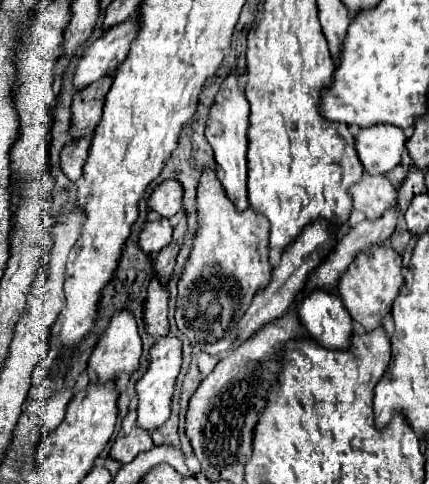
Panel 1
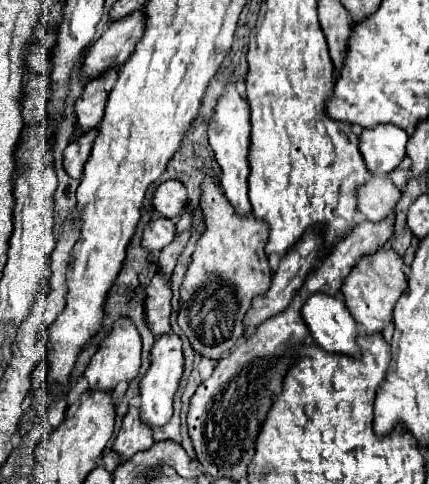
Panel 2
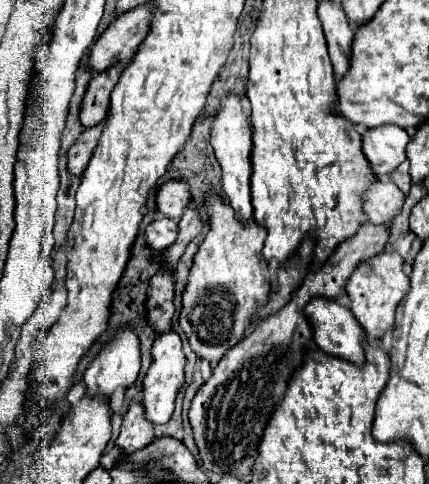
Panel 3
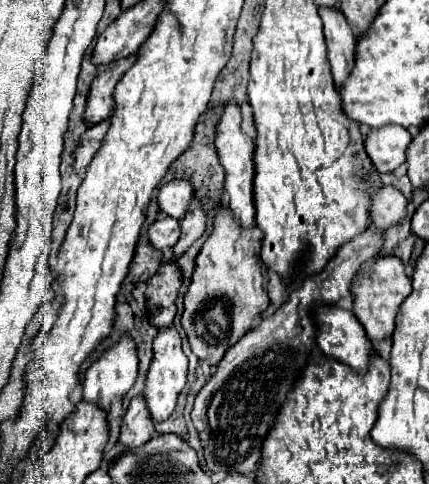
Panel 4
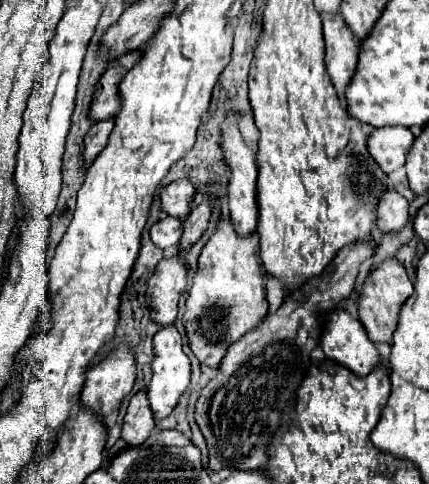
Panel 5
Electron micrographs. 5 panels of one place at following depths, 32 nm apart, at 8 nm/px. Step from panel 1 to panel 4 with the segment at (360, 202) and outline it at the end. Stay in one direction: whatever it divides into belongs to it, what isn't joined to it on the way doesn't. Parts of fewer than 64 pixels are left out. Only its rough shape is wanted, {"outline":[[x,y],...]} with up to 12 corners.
{"outline":[[394,184],[372,196],[372,224],[388,230],[404,218],[406,198]]}

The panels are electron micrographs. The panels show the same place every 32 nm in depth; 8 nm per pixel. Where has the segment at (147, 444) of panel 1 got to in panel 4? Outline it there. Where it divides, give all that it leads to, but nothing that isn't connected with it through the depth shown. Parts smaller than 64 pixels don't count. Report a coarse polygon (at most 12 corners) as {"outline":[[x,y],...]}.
{"outline":[[132,398],[118,442],[144,446],[154,434],[144,398]]}

